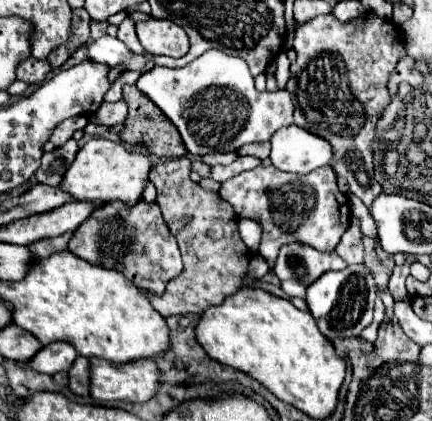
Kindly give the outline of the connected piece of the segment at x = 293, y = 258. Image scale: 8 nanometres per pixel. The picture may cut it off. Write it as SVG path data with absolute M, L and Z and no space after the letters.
M287 243L281 247L273 271L281 281L291 279L309 287L325 271L345 267L347 263L335 251L317 251L311 245Z

